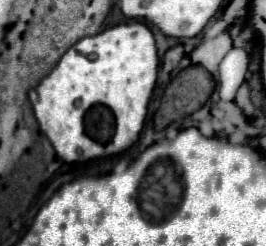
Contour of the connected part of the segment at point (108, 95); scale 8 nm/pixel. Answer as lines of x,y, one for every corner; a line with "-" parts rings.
130,22
106,28
100,34
80,38
46,74
36,88
30,90
30,102
34,106
40,130
52,140
56,154
64,162
86,162
100,156
110,156
126,150
138,140
144,126
148,104
154,92
158,76
158,50
152,30
144,22

